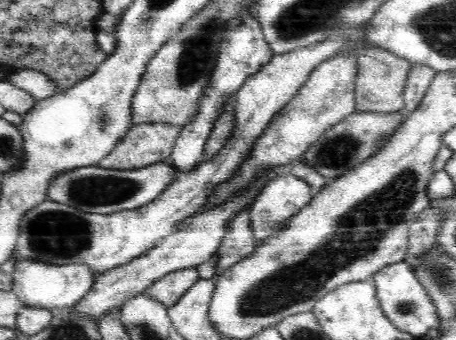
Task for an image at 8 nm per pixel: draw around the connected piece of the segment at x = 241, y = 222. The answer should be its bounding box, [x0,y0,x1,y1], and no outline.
[215,209,257,274]

